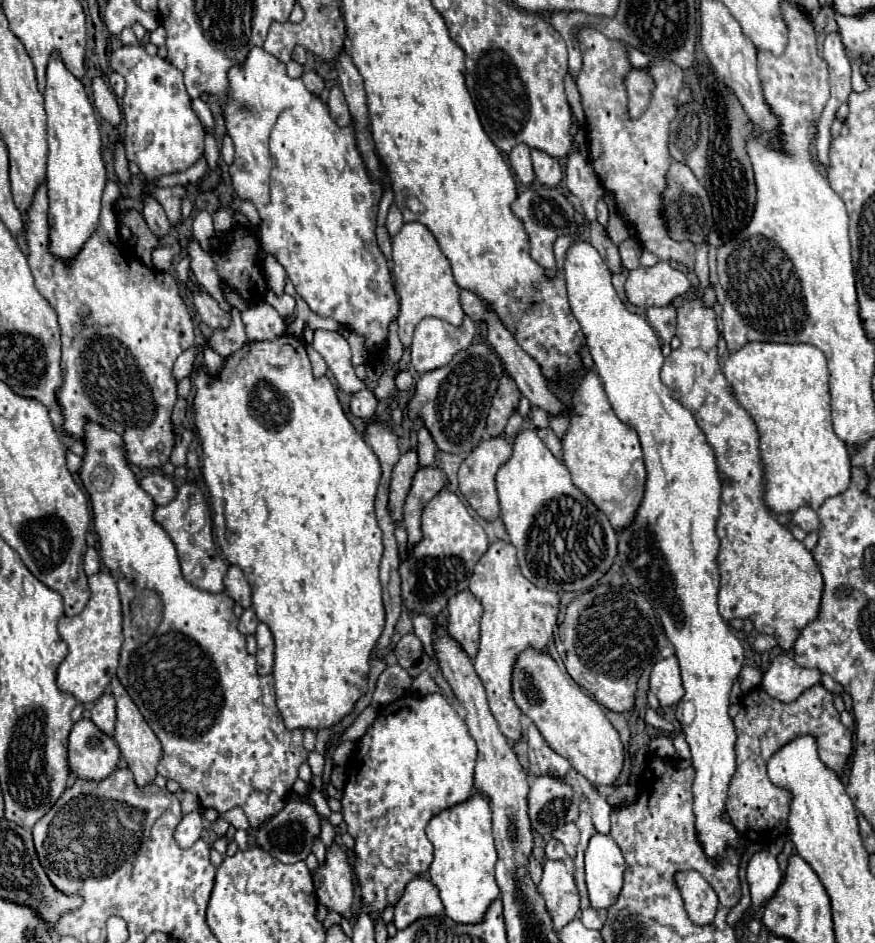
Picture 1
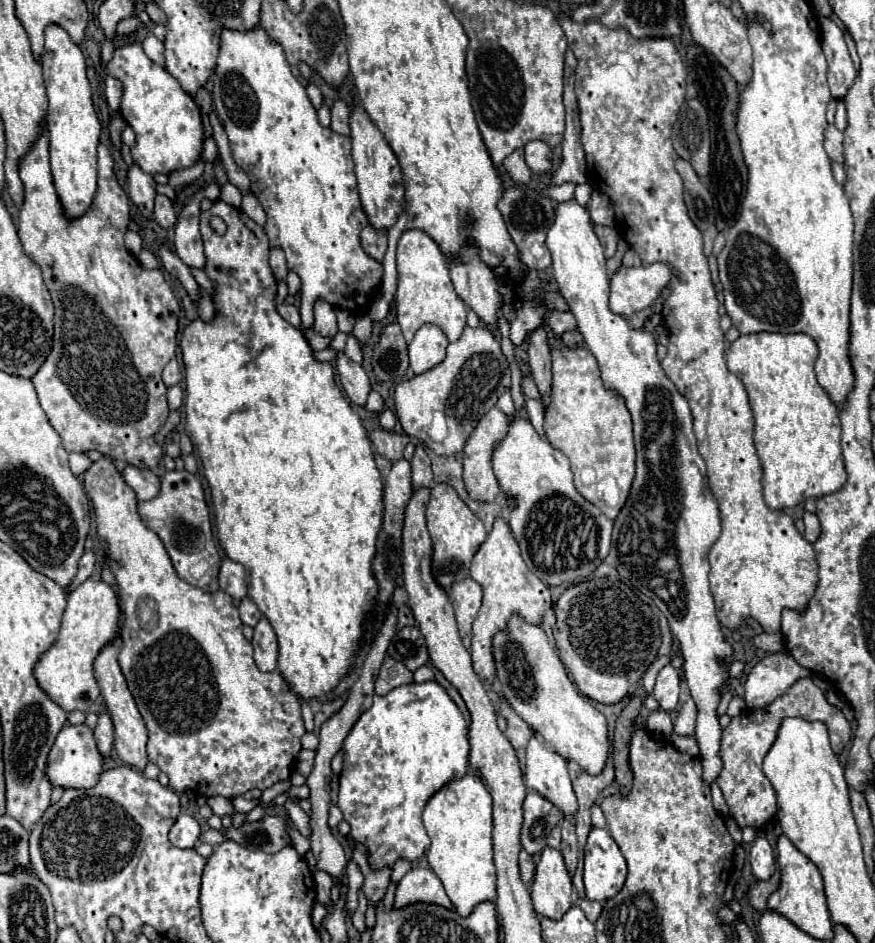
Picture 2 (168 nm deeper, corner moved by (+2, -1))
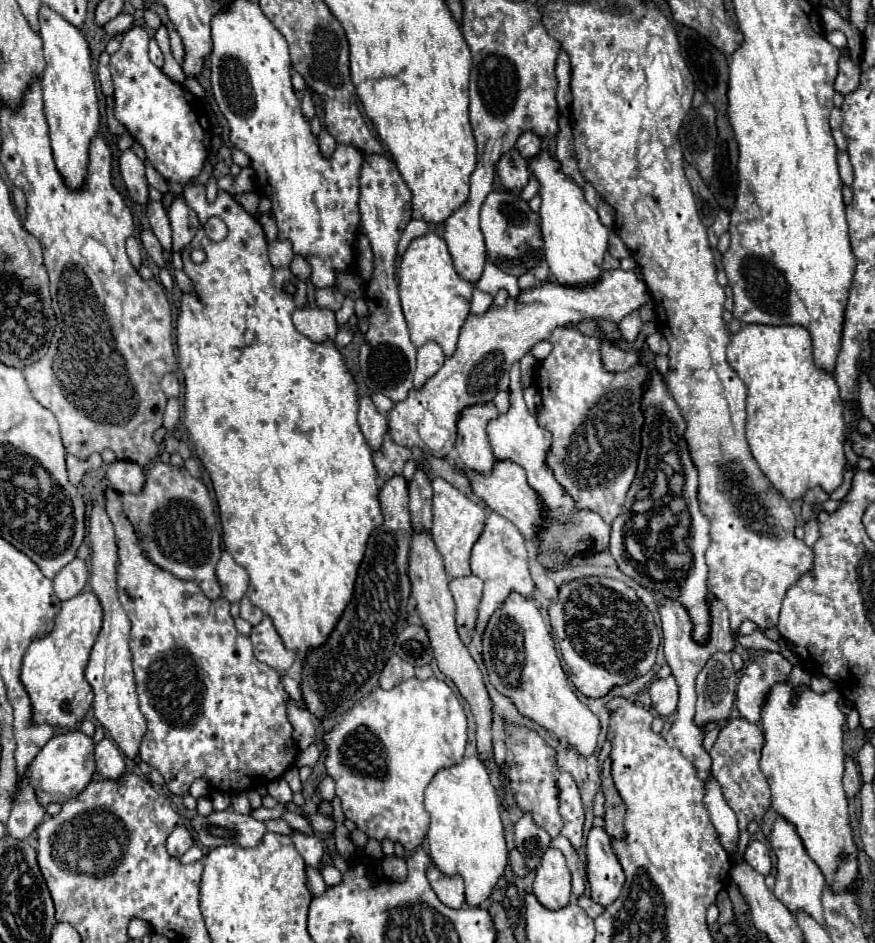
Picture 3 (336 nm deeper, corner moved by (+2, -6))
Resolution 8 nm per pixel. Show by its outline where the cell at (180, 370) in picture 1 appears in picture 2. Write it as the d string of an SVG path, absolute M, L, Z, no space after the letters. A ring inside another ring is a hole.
M177 359L169 361L169 363L167 363L167 367L163 369L163 381L165 381L165 385L167 385L167 387L177 385L181 379L183 379L183 375L181 375L181 367L179 367Z

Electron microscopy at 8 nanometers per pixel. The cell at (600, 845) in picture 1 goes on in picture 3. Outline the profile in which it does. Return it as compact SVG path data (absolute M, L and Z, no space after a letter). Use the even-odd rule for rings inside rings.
M591 828L587 836L587 878L591 886L591 900L609 906L617 900L625 882L623 868L611 848L611 838L603 828Z

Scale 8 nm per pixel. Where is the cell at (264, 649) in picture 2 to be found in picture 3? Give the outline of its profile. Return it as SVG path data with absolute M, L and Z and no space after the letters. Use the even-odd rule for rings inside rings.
M265 616L257 626L253 626L249 638L253 642L257 660L269 664L277 672L287 672L287 668L293 664L297 652L285 648L283 640L279 638L269 616Z

